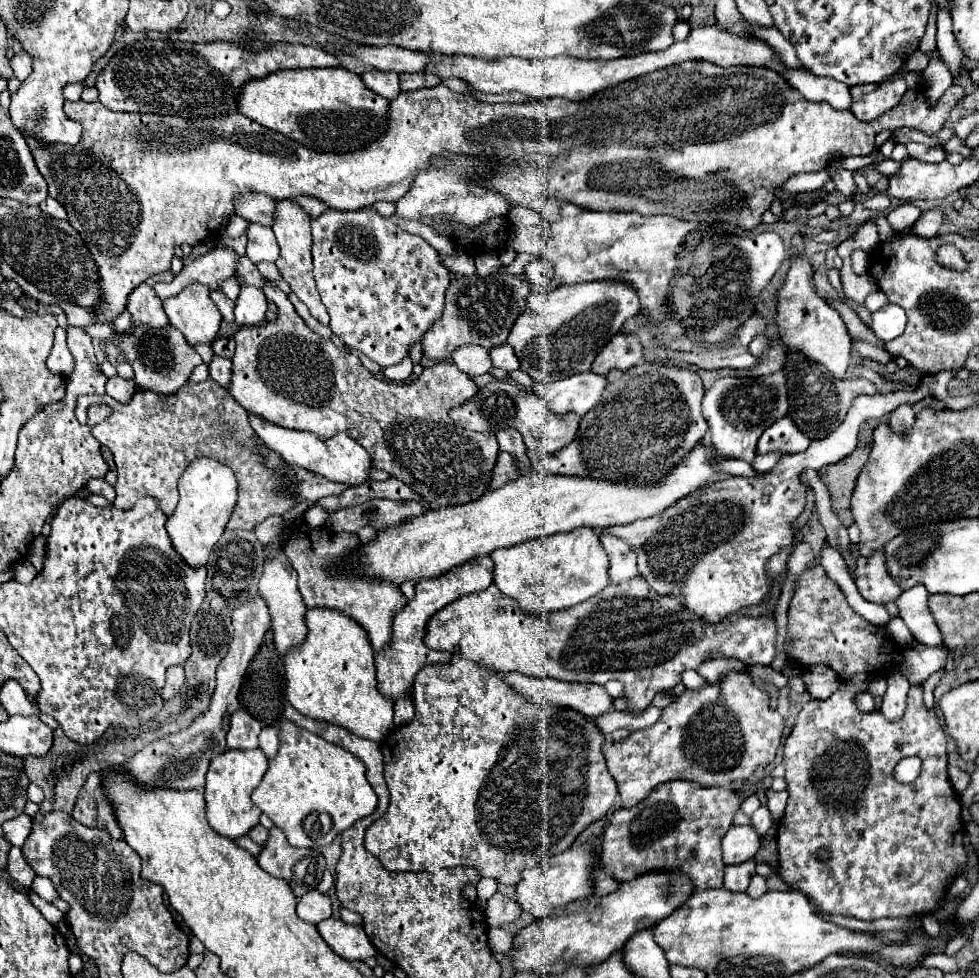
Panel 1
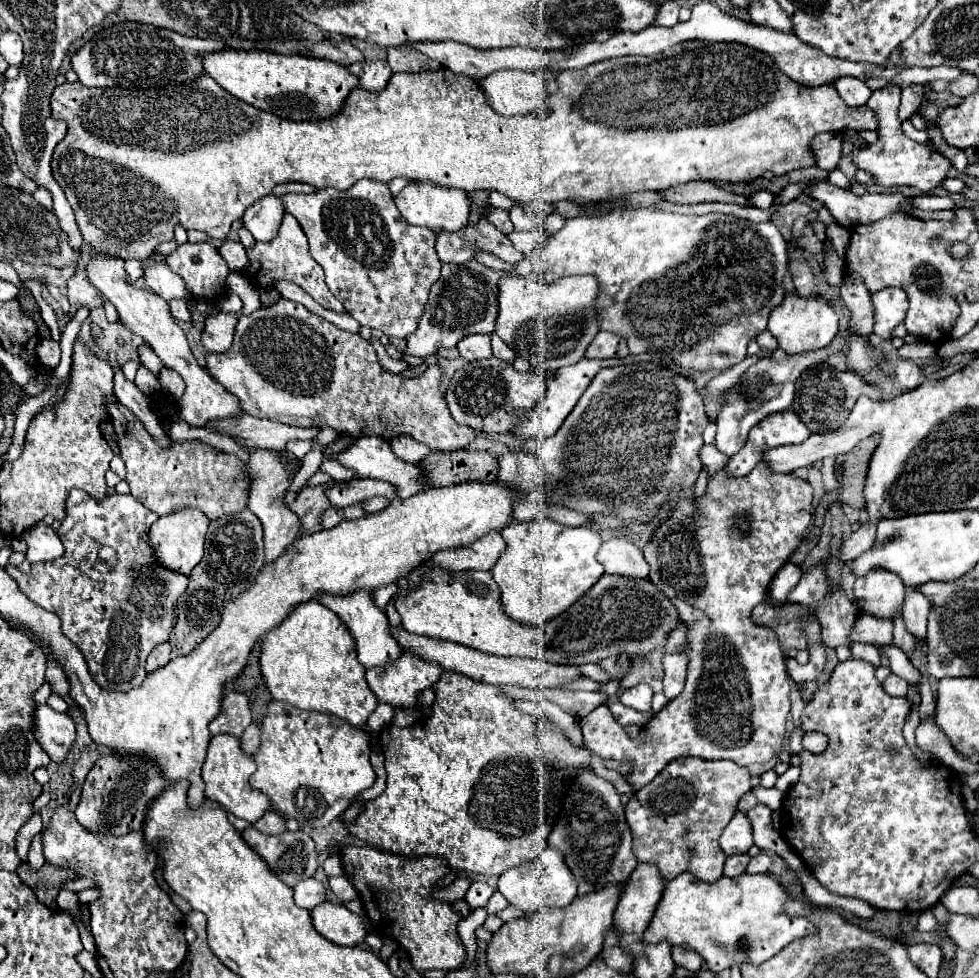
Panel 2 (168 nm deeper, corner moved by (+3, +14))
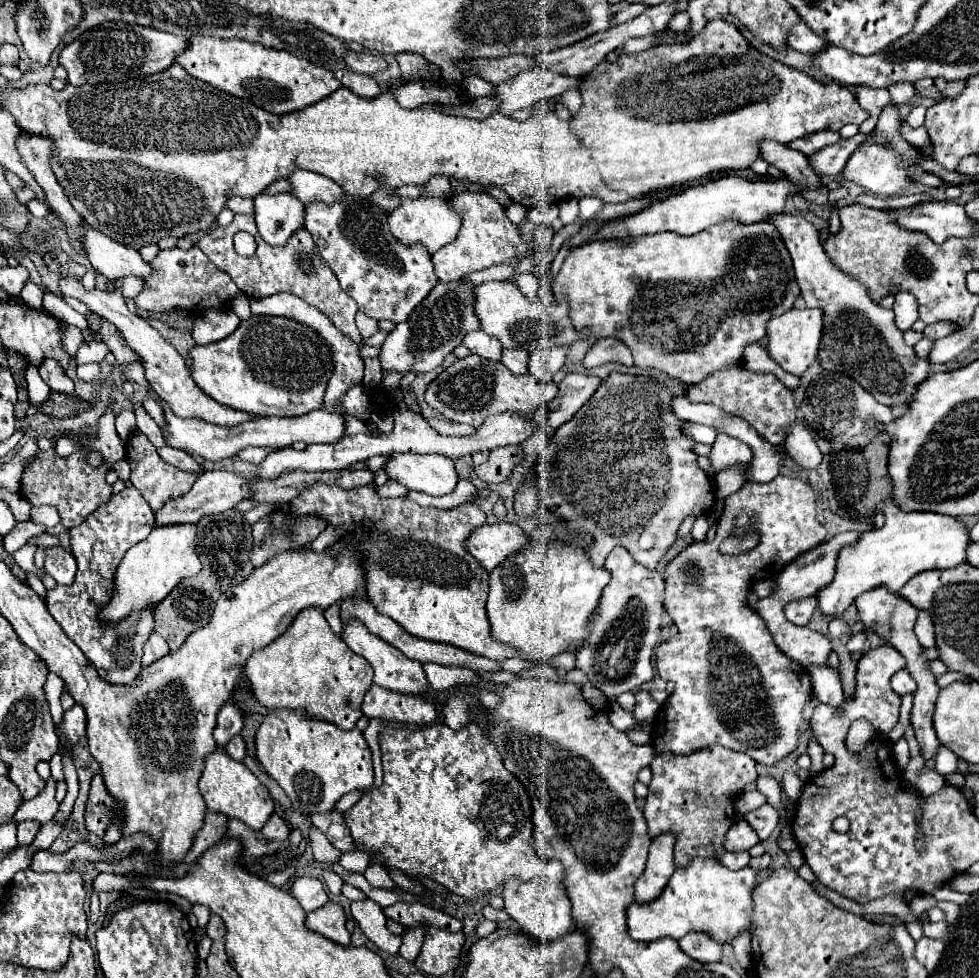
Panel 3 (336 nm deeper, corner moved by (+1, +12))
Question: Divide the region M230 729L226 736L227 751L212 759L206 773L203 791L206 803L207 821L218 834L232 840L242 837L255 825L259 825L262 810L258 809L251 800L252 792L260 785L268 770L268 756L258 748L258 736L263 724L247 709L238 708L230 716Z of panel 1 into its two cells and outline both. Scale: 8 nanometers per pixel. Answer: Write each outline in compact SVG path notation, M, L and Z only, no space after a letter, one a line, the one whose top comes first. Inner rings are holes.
M243 708L234 711L229 721L230 729L226 736L227 749L252 750L258 748L258 736L264 726L260 721Z
M260 748L252 750L227 749L212 759L206 773L203 791L206 803L207 821L218 834L232 840L242 837L255 825L259 825L262 810L251 800L252 792L260 785L268 770L268 756Z

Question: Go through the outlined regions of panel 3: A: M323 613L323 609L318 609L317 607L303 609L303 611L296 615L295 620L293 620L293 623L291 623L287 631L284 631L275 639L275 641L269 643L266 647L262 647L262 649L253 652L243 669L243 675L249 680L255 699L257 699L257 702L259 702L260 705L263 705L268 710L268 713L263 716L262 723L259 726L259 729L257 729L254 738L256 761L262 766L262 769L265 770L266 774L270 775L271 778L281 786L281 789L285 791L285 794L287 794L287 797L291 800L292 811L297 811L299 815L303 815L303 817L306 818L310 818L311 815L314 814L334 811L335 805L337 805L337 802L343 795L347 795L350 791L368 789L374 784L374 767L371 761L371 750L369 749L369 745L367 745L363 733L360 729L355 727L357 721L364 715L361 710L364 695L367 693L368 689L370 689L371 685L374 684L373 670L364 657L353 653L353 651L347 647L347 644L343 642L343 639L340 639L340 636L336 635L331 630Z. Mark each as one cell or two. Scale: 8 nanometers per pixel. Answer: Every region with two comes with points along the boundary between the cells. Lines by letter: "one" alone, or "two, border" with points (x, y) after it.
A: two, border (268, 710), (281, 707), (304, 709), (314, 717), (333, 722), (345, 729), (355, 728)

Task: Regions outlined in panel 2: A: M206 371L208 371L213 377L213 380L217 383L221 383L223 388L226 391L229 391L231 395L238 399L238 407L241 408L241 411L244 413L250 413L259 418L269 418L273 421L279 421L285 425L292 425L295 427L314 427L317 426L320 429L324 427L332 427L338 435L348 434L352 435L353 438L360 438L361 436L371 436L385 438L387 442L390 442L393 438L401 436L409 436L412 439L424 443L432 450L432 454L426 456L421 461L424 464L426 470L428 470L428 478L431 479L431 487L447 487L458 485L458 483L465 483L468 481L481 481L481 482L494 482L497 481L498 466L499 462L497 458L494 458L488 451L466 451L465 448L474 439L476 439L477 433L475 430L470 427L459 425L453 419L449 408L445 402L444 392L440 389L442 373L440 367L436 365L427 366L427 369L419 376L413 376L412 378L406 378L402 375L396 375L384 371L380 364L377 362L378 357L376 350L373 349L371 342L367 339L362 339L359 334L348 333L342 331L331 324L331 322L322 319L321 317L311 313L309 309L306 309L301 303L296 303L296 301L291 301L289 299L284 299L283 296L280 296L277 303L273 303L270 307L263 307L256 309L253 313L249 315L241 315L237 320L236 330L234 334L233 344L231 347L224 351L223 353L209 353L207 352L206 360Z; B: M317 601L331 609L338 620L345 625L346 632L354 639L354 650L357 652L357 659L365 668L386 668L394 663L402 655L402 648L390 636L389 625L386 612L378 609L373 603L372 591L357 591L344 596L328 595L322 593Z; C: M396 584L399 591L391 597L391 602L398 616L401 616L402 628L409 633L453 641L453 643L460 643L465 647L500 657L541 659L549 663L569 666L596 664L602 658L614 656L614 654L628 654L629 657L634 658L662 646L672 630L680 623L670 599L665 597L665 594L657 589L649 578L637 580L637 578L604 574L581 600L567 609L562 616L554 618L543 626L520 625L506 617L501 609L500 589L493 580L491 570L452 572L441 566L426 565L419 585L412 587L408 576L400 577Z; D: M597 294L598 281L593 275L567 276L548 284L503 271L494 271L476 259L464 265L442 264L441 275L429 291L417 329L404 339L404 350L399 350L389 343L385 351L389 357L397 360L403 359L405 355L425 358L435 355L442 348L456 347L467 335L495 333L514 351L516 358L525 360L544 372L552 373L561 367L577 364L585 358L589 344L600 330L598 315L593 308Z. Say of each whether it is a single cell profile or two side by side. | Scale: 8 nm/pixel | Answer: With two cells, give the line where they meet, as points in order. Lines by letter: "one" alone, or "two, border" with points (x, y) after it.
A: two, border (464, 450), (460, 448), (454, 451), (432, 452)
B: one
C: one
D: two, border (508, 275), (503, 275), (496, 282), (497, 313), (493, 320), (494, 332)

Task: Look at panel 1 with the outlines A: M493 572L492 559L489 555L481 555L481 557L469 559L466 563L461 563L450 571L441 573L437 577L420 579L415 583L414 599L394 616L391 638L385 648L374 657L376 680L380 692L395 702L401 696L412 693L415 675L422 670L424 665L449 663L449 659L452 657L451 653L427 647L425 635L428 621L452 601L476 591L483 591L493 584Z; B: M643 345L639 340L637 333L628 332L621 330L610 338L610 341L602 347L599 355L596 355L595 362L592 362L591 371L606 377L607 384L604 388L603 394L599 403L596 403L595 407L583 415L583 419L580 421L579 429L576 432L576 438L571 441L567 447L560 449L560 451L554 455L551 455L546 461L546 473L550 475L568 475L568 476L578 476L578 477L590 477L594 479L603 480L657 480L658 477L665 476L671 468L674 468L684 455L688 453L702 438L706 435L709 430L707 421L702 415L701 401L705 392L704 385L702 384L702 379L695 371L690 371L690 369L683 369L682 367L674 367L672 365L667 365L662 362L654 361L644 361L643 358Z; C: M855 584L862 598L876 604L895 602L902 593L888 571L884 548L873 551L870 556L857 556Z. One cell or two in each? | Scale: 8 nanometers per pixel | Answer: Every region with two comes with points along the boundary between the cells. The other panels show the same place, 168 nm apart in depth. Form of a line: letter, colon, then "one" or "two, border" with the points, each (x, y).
A: one
B: two, border (643, 361), (623, 370), (613, 368), (605, 376)
C: one

